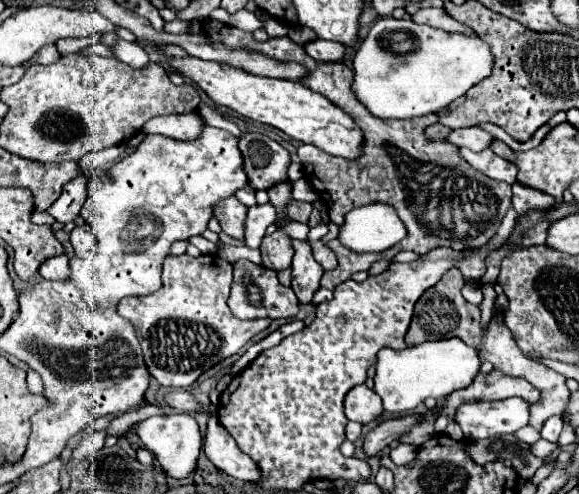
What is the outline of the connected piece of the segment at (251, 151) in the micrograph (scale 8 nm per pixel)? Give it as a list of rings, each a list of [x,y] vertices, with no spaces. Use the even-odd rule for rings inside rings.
[[[249,132],[241,136],[239,150],[243,154],[249,186],[255,190],[269,190],[287,180],[291,156],[275,140],[259,132]]]

